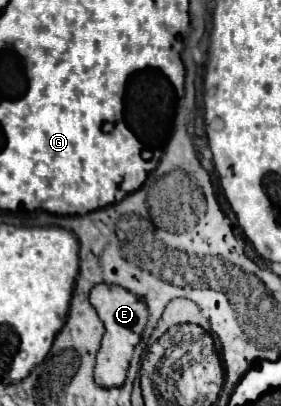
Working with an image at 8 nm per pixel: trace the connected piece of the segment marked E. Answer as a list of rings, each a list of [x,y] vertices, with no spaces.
[[[96,284],[90,292],[90,304],[96,308],[100,320],[106,326],[106,334],[102,338],[102,346],[98,350],[96,358],[96,368],[94,368],[94,378],[98,386],[112,388],[112,386],[122,386],[126,380],[128,364],[134,352],[134,346],[140,342],[142,330],[148,322],[148,308],[144,300],[120,286],[110,286],[110,284]]]

